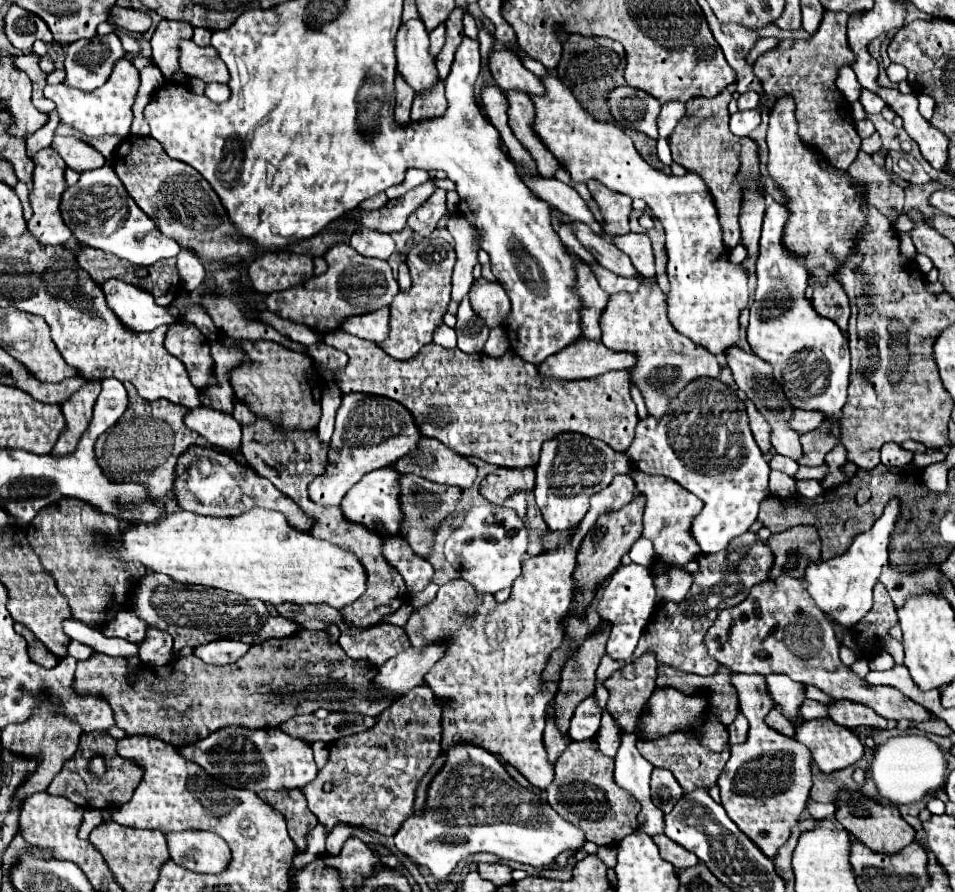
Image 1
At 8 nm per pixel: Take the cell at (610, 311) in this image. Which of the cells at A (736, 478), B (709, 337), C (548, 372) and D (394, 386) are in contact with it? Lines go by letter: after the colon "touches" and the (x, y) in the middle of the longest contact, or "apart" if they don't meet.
A: touches (678, 395)
B: touches (683, 334)
C: touches (620, 351)
D: touches (628, 376)

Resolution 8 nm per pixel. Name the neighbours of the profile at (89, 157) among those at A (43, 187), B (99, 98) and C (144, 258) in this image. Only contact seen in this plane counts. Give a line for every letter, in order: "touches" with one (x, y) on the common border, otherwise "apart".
A: touches (59, 155)
B: touches (82, 137)
C: touches (94, 169)

